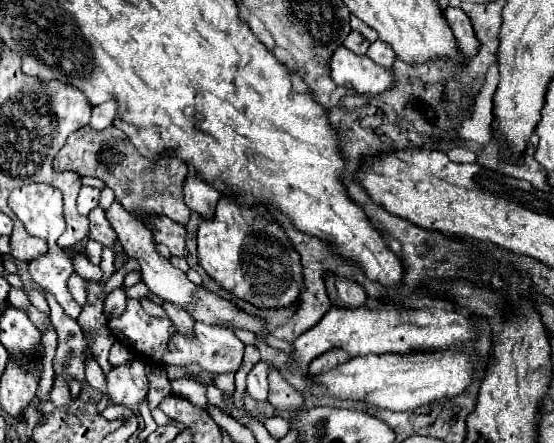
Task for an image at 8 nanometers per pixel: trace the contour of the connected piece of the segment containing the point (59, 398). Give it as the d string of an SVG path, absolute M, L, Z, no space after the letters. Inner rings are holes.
M55 380L53 382L53 390L51 390L51 402L57 406L57 408L63 408L67 404L71 404L71 394L69 394L69 386L63 382L63 380Z

